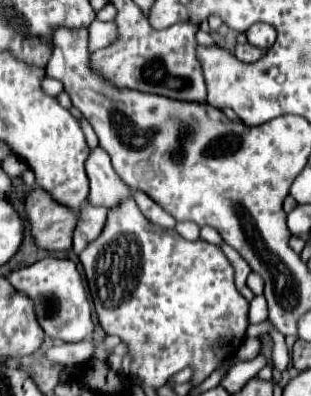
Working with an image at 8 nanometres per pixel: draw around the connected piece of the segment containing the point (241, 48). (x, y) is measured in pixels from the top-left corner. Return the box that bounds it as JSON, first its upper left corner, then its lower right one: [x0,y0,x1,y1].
[233,42,265,62]

